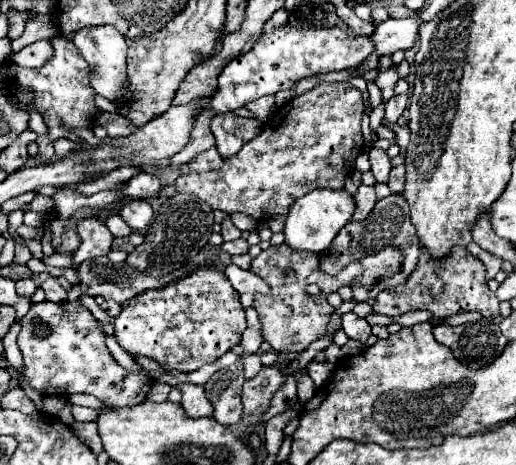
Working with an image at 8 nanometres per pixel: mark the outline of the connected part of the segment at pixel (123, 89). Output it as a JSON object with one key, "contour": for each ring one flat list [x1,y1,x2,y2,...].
{"contour":[[93,26,81,28,73,34,73,44,79,48,81,56,87,60,91,68,91,86,97,94,105,96,107,100,125,100,131,96,129,78,125,66,121,62,127,60,127,42,113,26]]}

